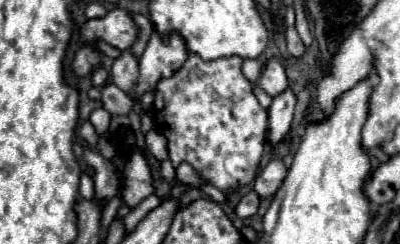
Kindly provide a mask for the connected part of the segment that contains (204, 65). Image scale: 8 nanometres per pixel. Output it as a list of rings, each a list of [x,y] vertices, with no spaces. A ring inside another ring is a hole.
[[[191,54],[187,62],[167,80],[161,80],[155,88],[153,116],[155,128],[167,138],[169,160],[177,168],[181,162],[189,162],[209,184],[229,192],[239,184],[249,184],[255,178],[259,160],[263,156],[263,140],[267,130],[267,112],[259,106],[253,96],[253,84],[241,72],[241,58],[219,58],[205,62],[199,56]]]

